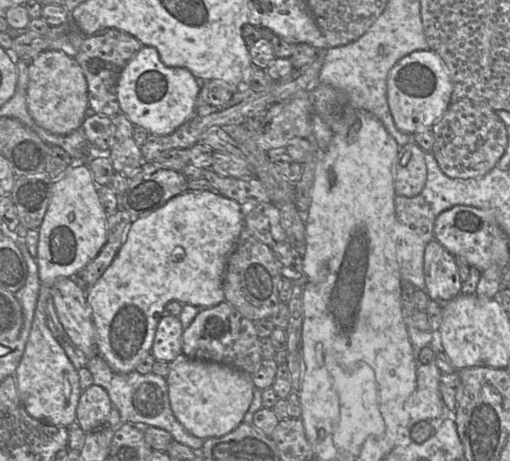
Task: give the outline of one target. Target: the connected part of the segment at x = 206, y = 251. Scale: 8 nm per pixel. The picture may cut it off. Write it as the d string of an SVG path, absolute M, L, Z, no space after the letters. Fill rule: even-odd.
M193 190L173 197L149 215L130 222L126 241L116 257L96 283L85 290L92 310L98 355L114 372L127 374L135 371L140 360L151 353L157 325L170 301L201 309L225 301L225 270L244 227L244 215L245 209L235 200L214 191Z

